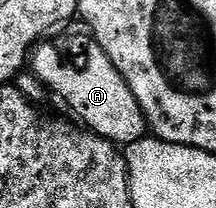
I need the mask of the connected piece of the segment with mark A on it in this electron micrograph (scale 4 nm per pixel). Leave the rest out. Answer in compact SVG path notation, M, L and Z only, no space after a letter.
M68 23L47 39L41 40L30 54L30 69L44 85L49 85L82 120L87 128L117 147L140 141L149 132L134 93L122 79L118 67L110 63L106 51L95 41L83 23Z

